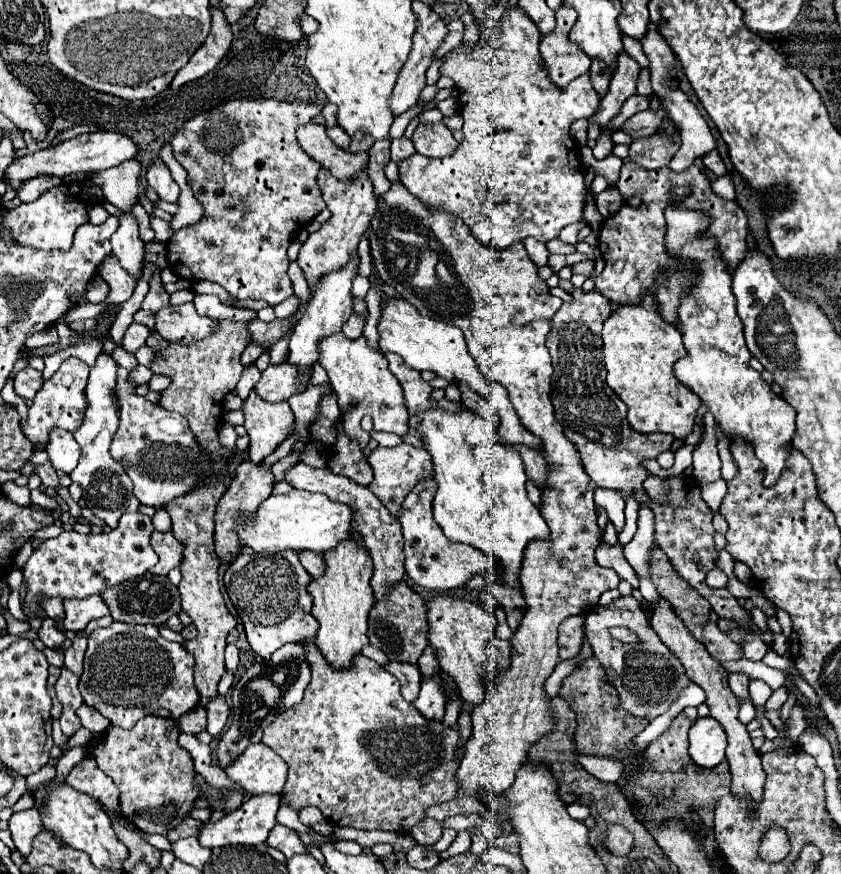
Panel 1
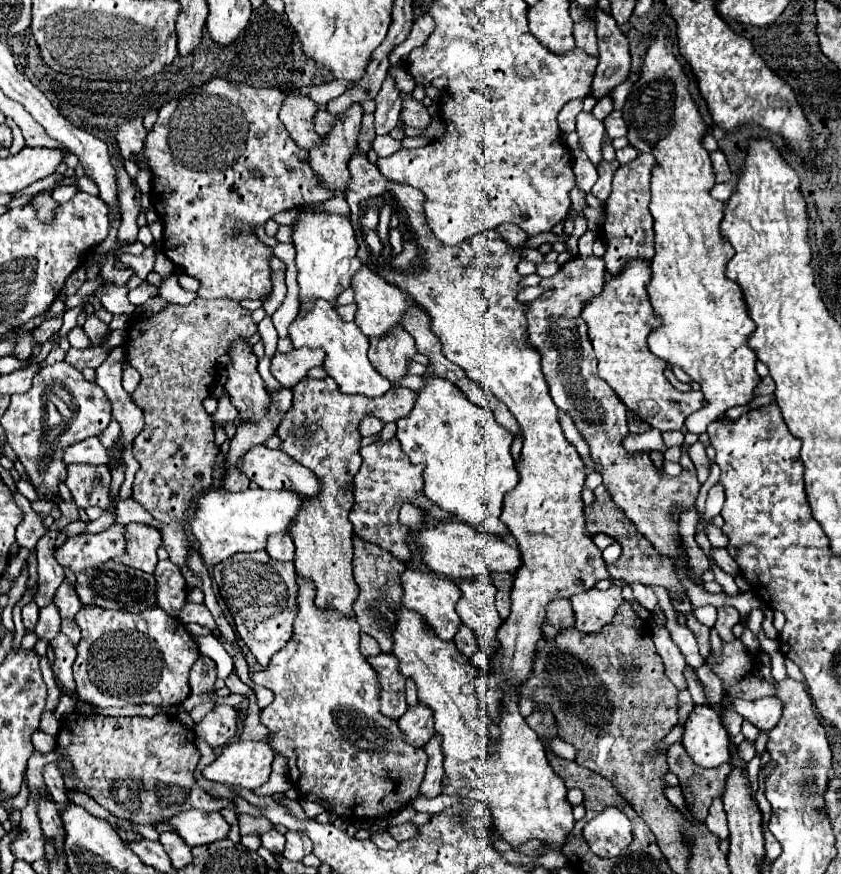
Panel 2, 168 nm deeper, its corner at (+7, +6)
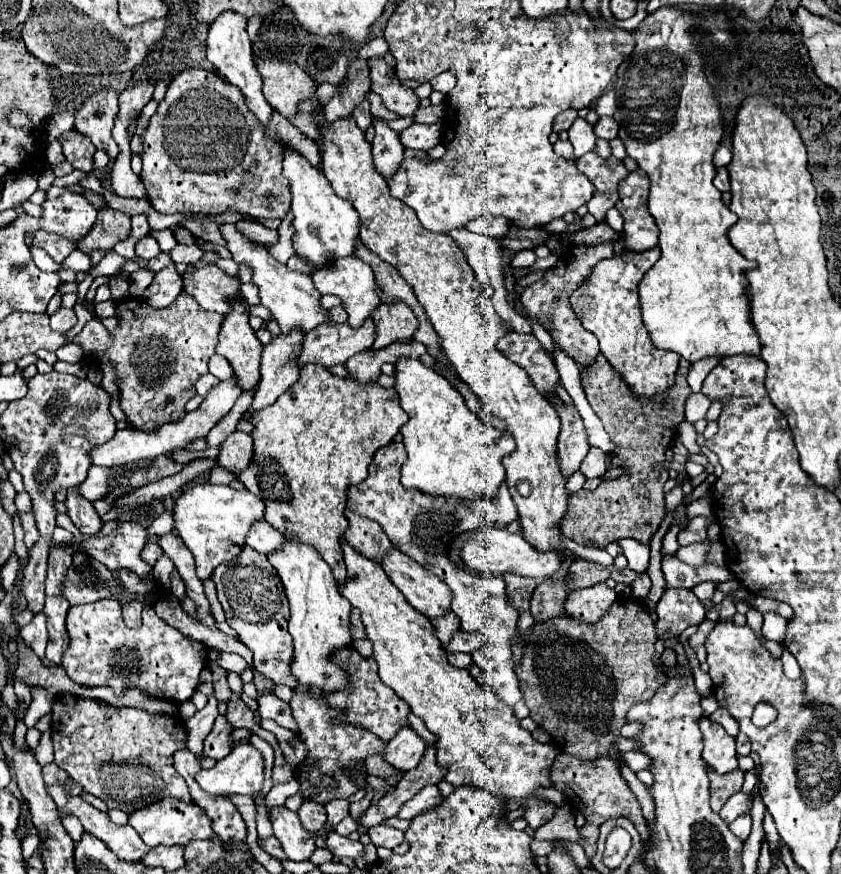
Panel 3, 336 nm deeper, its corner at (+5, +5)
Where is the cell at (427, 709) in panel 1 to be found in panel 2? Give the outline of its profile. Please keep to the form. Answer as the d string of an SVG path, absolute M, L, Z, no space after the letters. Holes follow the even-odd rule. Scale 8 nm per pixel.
M419 702L419 706L409 708L409 710L399 718L397 724L401 726L401 732L405 734L405 742L409 742L411 746L423 746L423 748L425 748L425 744L427 744L427 742L433 738L433 734L435 734L435 730L433 730L433 714L431 714L429 708L421 706L421 702Z

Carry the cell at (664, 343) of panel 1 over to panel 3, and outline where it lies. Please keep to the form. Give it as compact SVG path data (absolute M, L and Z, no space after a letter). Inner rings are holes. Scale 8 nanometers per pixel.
M659 247L643 253L621 253L611 257L611 261L597 263L593 267L587 283L579 287L575 297L571 299L571 307L577 311L583 327L591 331L599 339L601 353L609 361L609 365L619 371L621 379L627 383L631 393L637 397L653 399L655 395L667 393L675 381L675 371L679 365L679 355L671 351L659 351L651 347L651 339L647 329L643 327L643 319L639 315L639 281L645 271L649 271L659 259Z

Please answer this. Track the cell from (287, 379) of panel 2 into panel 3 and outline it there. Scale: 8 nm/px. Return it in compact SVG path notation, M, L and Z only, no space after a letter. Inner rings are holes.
M367 319L367 323L363 323L359 329L353 329L347 323L325 323L323 327L315 327L315 331L305 335L297 365L299 369L303 369L307 363L317 363L323 367L343 365L359 351L367 351L373 337L375 325L371 319Z

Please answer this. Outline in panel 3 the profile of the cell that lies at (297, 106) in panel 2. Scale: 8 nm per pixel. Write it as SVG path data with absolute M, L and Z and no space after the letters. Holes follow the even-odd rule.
M263 59L257 61L257 69L265 81L265 99L285 119L295 117L301 101L315 97L317 85L293 63Z

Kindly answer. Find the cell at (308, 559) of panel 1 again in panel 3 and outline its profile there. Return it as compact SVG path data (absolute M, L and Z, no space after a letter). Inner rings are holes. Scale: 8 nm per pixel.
M259 521L259 523L255 523L255 527L251 527L251 531L247 535L247 545L263 555L269 555L283 547L283 543L285 543L283 539L285 537L279 531L275 531L275 527L267 525L267 521Z

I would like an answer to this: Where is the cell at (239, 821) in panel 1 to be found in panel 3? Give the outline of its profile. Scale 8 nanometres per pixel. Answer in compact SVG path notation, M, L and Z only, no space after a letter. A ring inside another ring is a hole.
M161 799L159 803L153 803L151 807L143 807L129 815L129 825L141 835L141 839L149 847L161 845L187 845L193 839L213 839L213 823L207 817L207 813L195 805L195 803L185 803L177 799Z

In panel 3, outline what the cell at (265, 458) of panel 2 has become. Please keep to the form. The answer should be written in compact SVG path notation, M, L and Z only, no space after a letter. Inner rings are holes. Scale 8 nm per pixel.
M235 431L223 441L217 461L231 473L239 475L251 465L251 459L253 459L253 437L247 433Z

